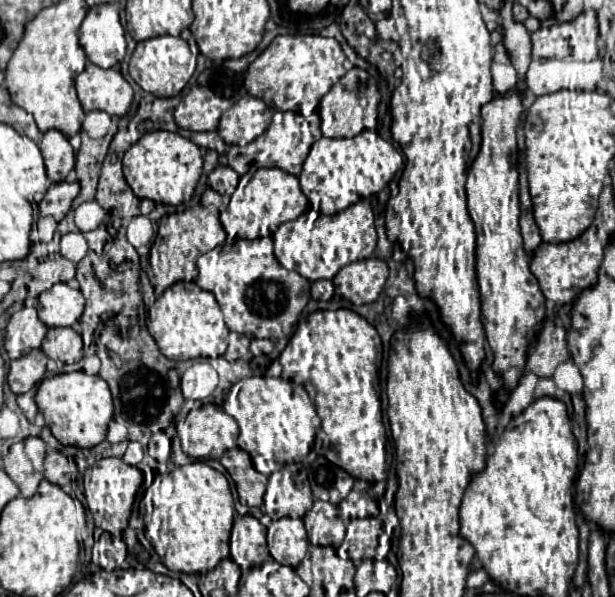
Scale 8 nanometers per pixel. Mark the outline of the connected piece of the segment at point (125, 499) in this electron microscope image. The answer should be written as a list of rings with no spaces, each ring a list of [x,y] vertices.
[[[102,458],[94,462],[84,474],[84,496],[94,516],[94,524],[112,536],[120,536],[128,526],[136,492],[142,484],[142,472],[136,466],[126,464],[122,458]]]

